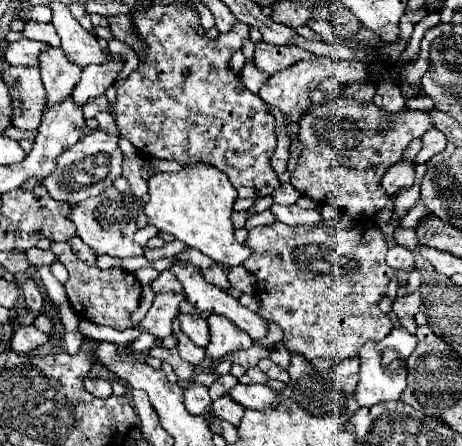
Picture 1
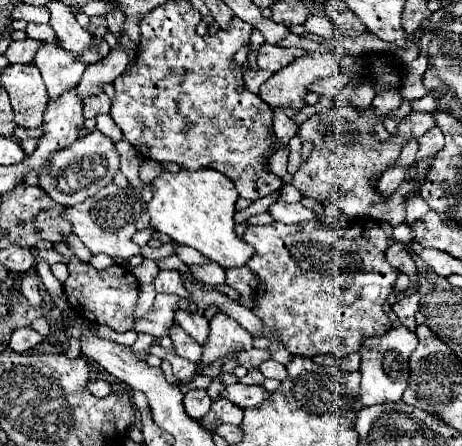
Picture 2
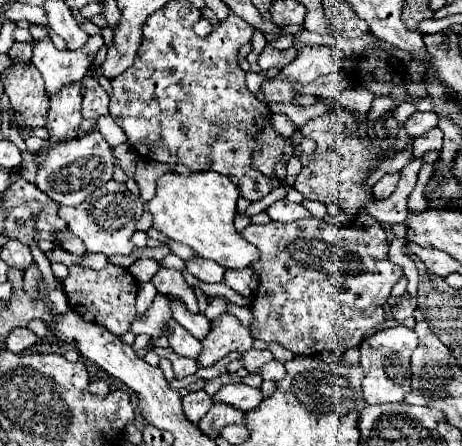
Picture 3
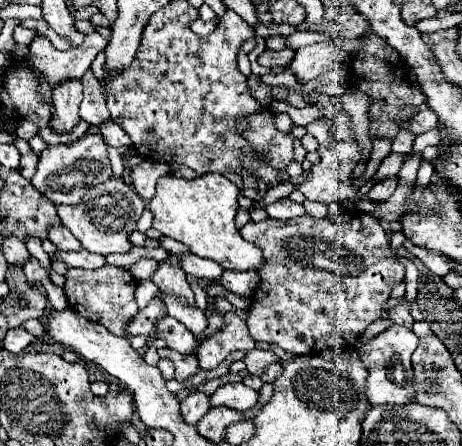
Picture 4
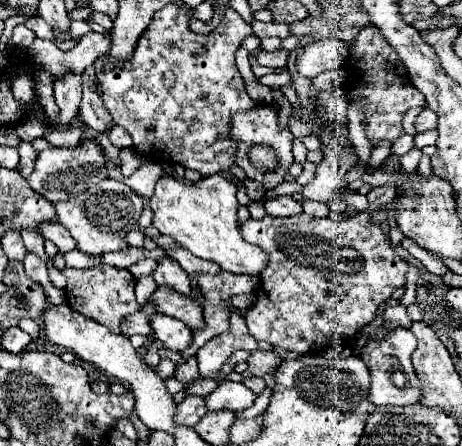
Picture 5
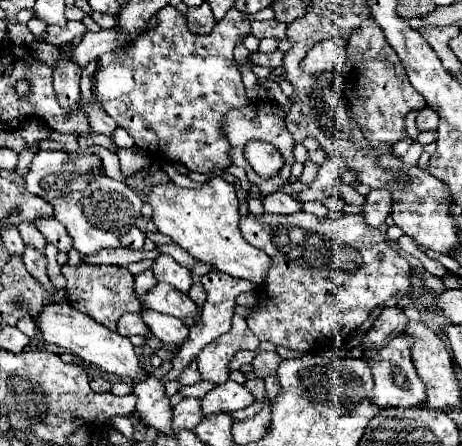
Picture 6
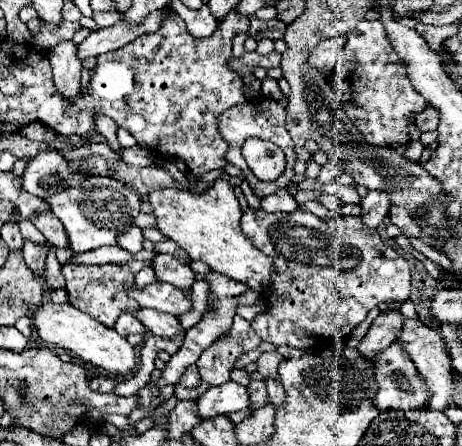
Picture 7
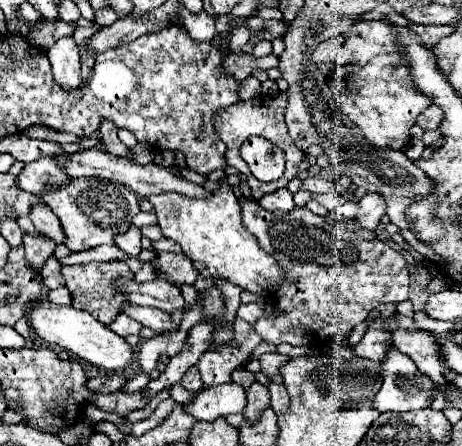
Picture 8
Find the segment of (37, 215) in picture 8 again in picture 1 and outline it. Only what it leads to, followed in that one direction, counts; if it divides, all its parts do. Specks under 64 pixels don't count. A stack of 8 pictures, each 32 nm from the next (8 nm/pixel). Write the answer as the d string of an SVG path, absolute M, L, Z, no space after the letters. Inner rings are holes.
M78 236L72 238L68 244L72 246L72 252L74 252L84 264L88 264L88 266L96 266L96 260L98 260L98 258L96 258L94 250L92 250L88 244L84 244Z

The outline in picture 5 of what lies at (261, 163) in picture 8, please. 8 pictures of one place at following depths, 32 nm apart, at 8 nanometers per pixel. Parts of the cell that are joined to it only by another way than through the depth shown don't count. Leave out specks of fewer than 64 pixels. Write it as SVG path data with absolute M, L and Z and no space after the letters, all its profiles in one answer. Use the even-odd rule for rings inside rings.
M252 146L250 148L250 160L258 170L276 168L276 156L274 156L272 148L266 148L266 146Z

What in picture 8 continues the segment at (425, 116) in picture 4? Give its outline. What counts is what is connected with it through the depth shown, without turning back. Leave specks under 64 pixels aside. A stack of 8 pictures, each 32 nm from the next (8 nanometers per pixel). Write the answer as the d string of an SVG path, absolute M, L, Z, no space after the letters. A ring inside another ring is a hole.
M430 106L430 108L426 108L426 110L418 116L416 124L418 124L422 130L436 130L436 128L440 126L440 120L442 120L440 108Z

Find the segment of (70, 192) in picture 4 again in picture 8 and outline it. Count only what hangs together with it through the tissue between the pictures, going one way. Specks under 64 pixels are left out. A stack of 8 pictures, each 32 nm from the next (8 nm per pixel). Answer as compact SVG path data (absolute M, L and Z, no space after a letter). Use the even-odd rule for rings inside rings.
M44 154L38 160L24 166L22 174L18 176L18 186L30 194L44 196L48 192L58 190L60 186L72 180L64 168L58 164L56 154Z

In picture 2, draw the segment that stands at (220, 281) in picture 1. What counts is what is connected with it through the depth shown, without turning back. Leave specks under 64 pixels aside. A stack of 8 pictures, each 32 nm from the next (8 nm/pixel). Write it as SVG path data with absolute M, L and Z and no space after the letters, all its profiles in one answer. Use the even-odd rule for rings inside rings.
M210 262L208 266L204 266L204 282L206 282L206 284L210 284L210 286L226 284L224 268L220 268L216 262Z

